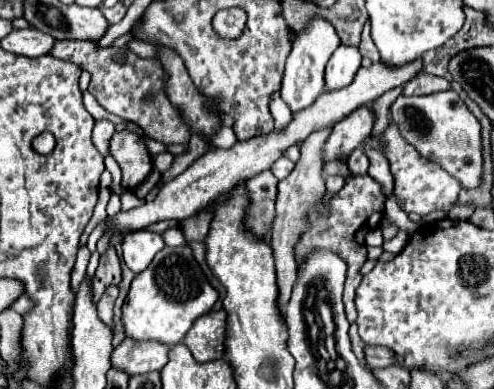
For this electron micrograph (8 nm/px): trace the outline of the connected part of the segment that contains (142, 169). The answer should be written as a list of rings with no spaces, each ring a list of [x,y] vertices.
[[[117,131],[109,141],[109,151],[121,167],[121,187],[133,191],[139,187],[153,169],[151,153],[143,137],[133,131]]]

